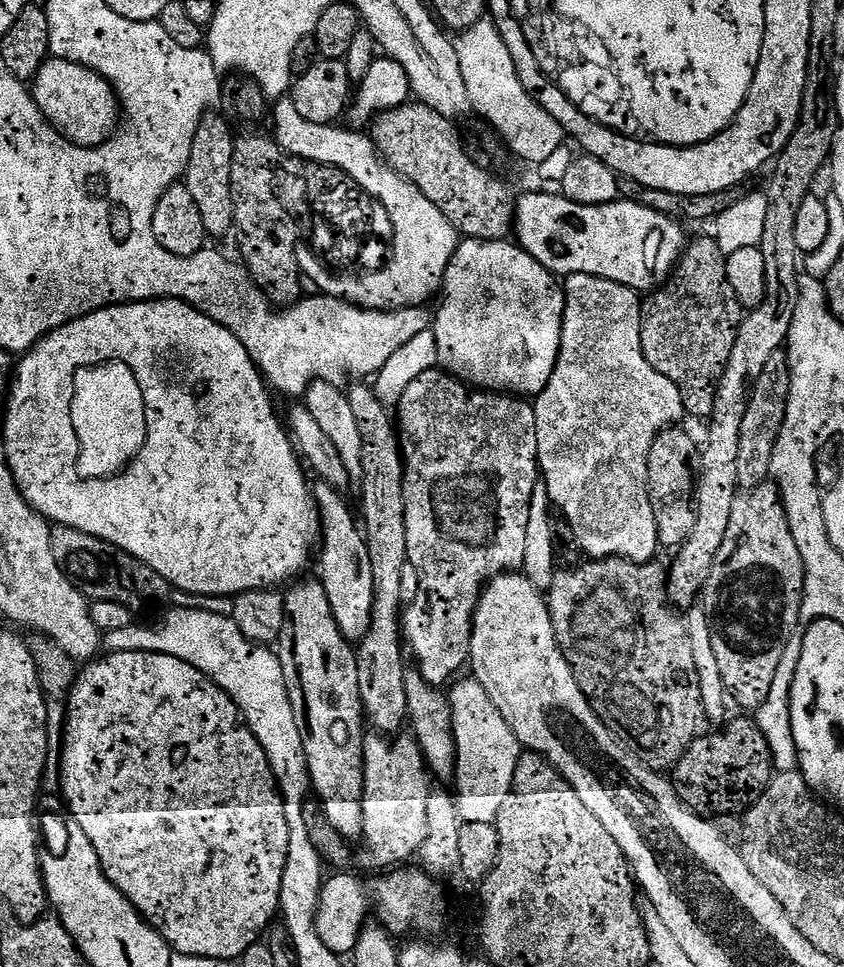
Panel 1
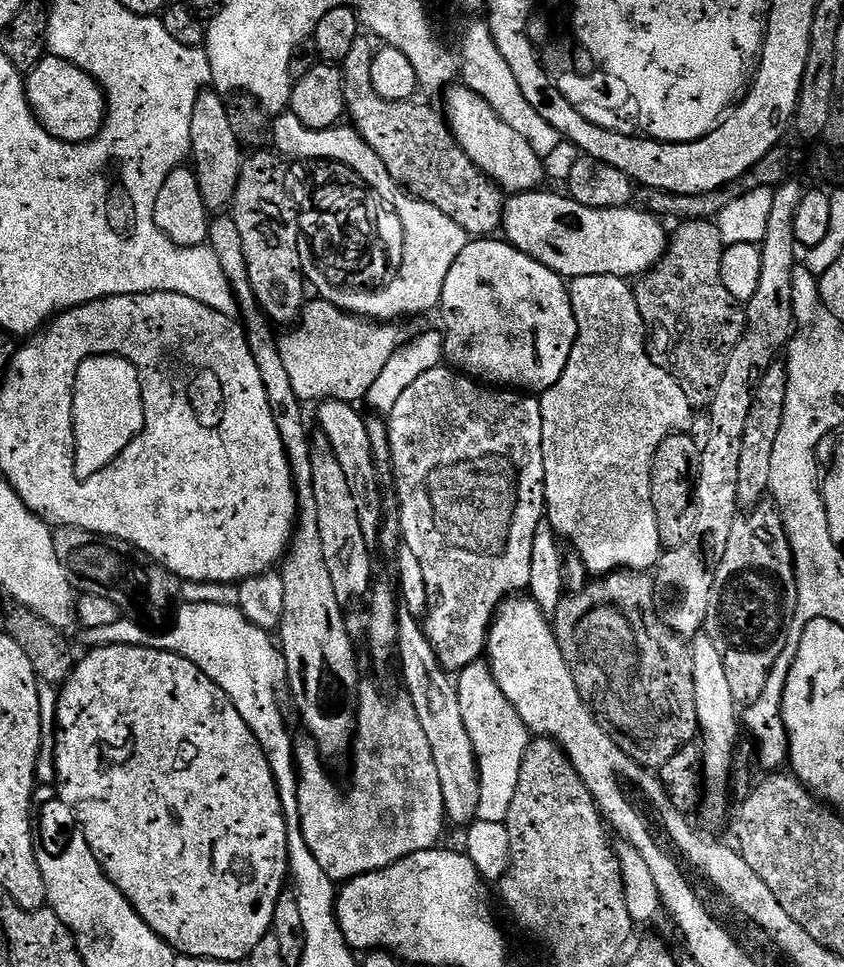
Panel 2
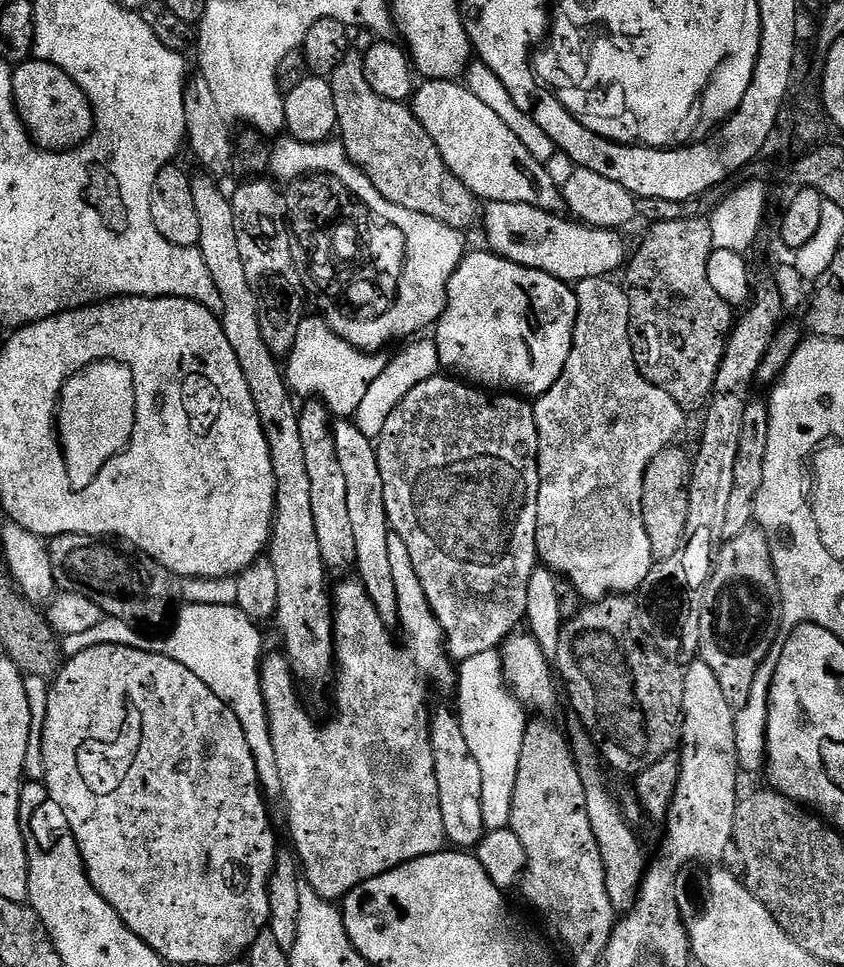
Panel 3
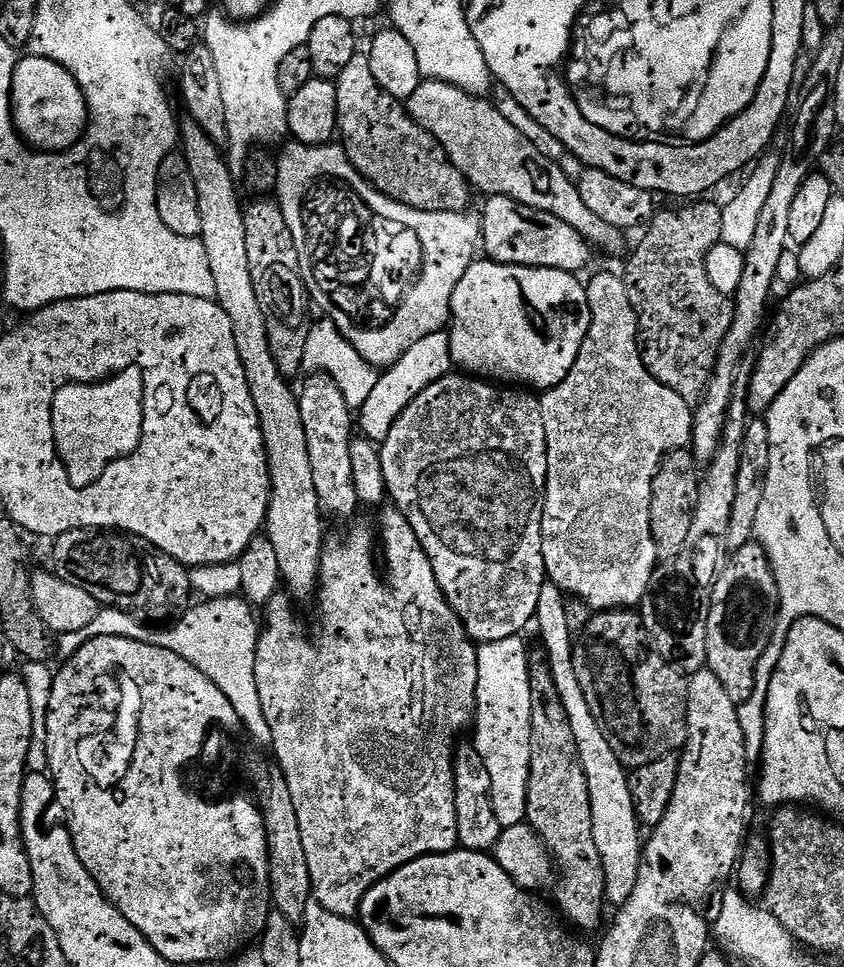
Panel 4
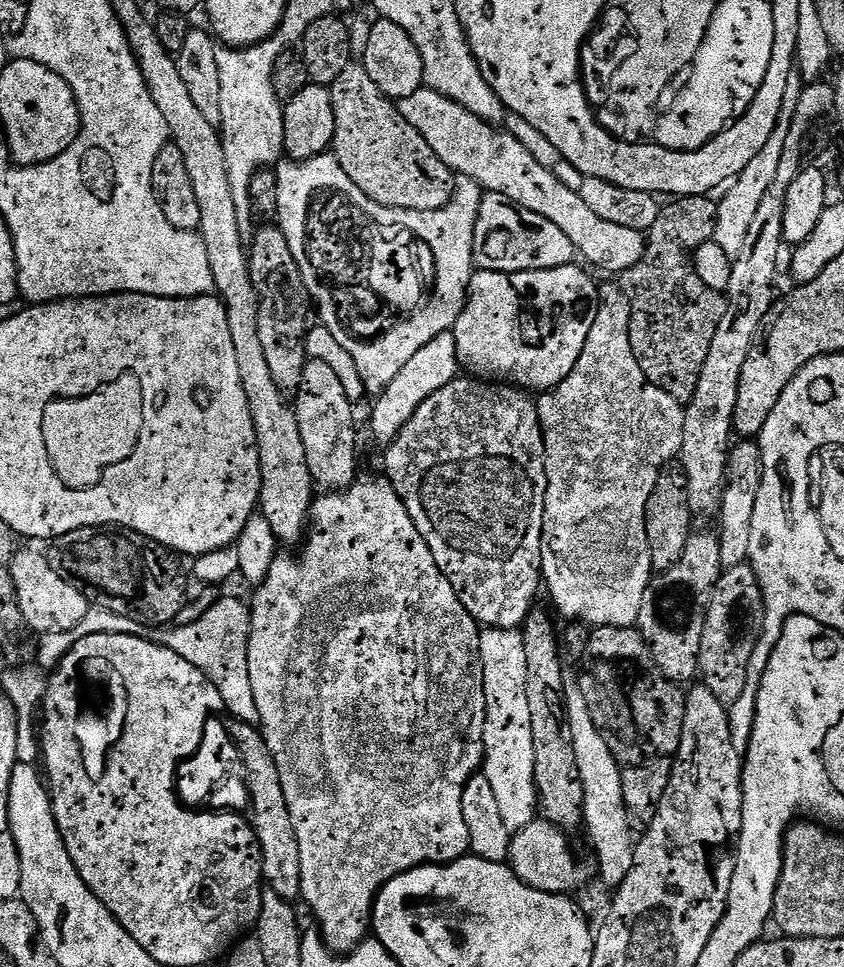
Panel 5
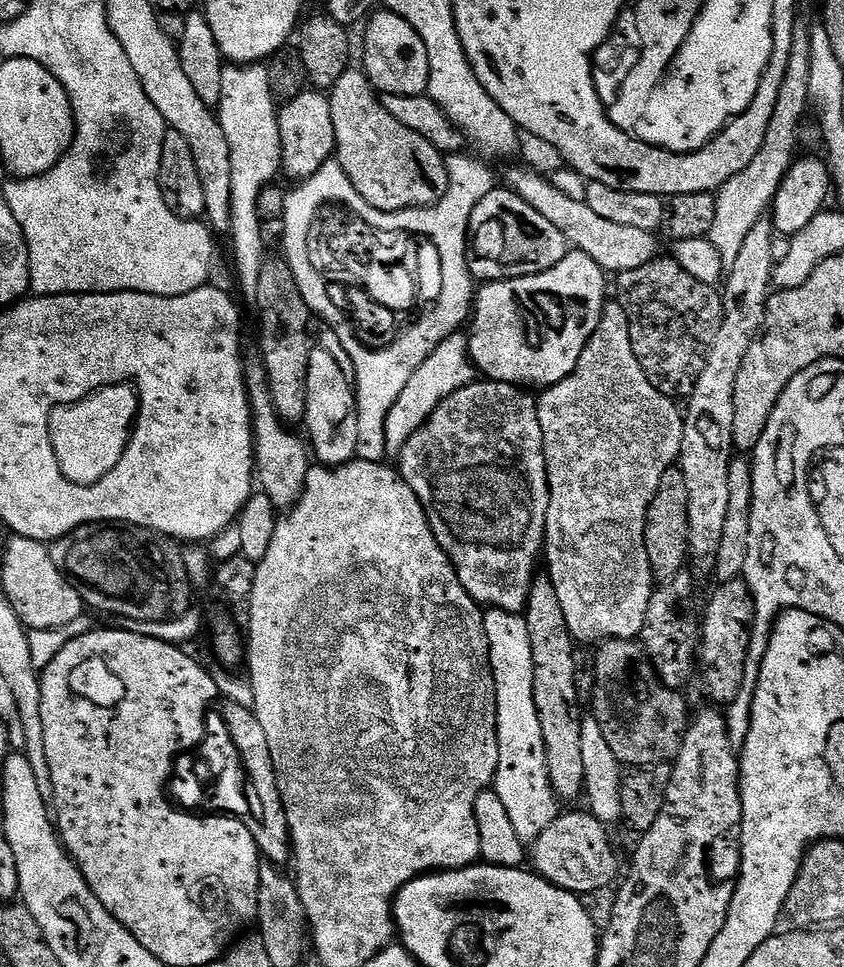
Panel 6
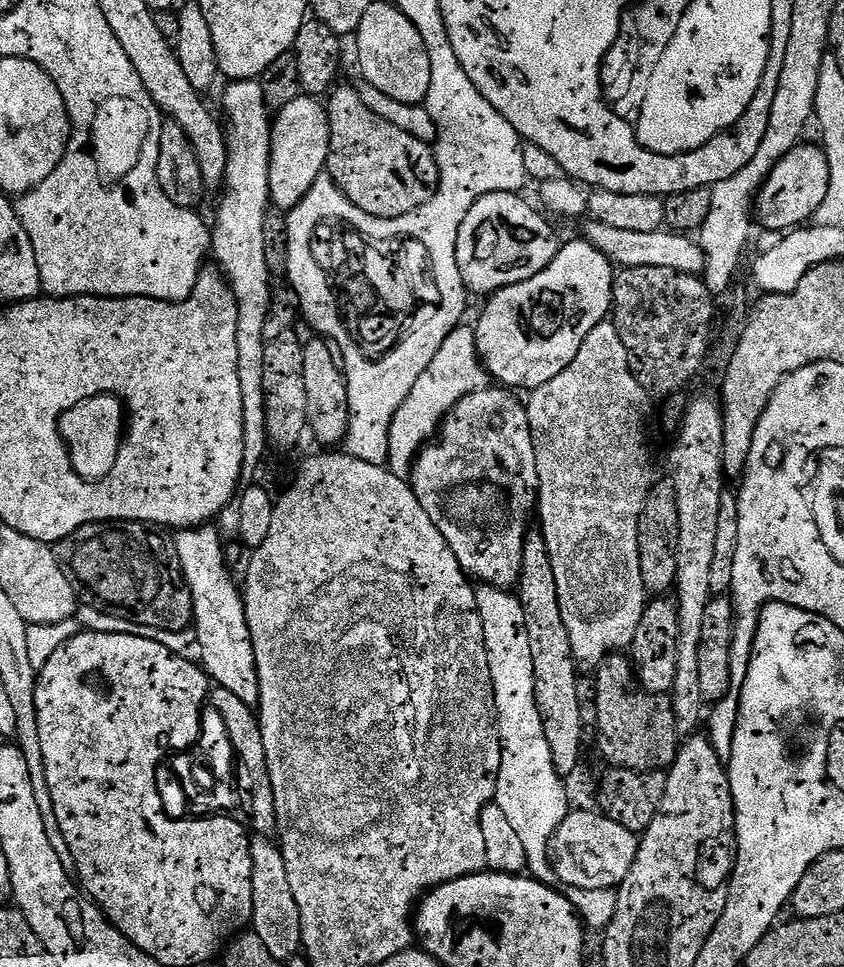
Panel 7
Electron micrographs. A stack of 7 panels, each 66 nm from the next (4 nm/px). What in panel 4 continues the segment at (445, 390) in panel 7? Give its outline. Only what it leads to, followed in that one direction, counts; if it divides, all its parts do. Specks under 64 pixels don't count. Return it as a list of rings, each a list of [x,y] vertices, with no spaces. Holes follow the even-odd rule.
[[[447,331],[426,334],[426,338],[418,338],[398,362],[394,362],[392,367],[381,375],[380,381],[374,386],[374,391],[370,398],[358,410],[358,428],[365,437],[372,442],[382,442],[386,434],[390,434],[390,426],[434,382],[438,382],[442,377],[449,375],[453,371],[452,355],[450,354],[450,342]]]

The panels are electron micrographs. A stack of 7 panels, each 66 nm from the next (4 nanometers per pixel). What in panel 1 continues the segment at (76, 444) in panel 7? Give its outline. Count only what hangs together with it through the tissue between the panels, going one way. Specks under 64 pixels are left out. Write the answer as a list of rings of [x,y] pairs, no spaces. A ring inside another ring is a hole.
[[[115,362],[80,368],[75,374],[71,421],[79,442],[76,469],[83,480],[115,476],[126,468],[146,442],[146,402],[134,370]]]

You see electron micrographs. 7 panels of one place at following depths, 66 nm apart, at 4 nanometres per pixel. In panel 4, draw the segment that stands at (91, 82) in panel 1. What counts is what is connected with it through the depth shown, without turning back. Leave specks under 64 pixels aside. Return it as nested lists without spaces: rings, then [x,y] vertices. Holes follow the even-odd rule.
[[[25,55],[24,60],[15,61],[12,68],[12,122],[25,144],[41,152],[66,152],[84,136],[88,127],[89,97],[82,94],[78,82],[58,62],[46,58]]]

